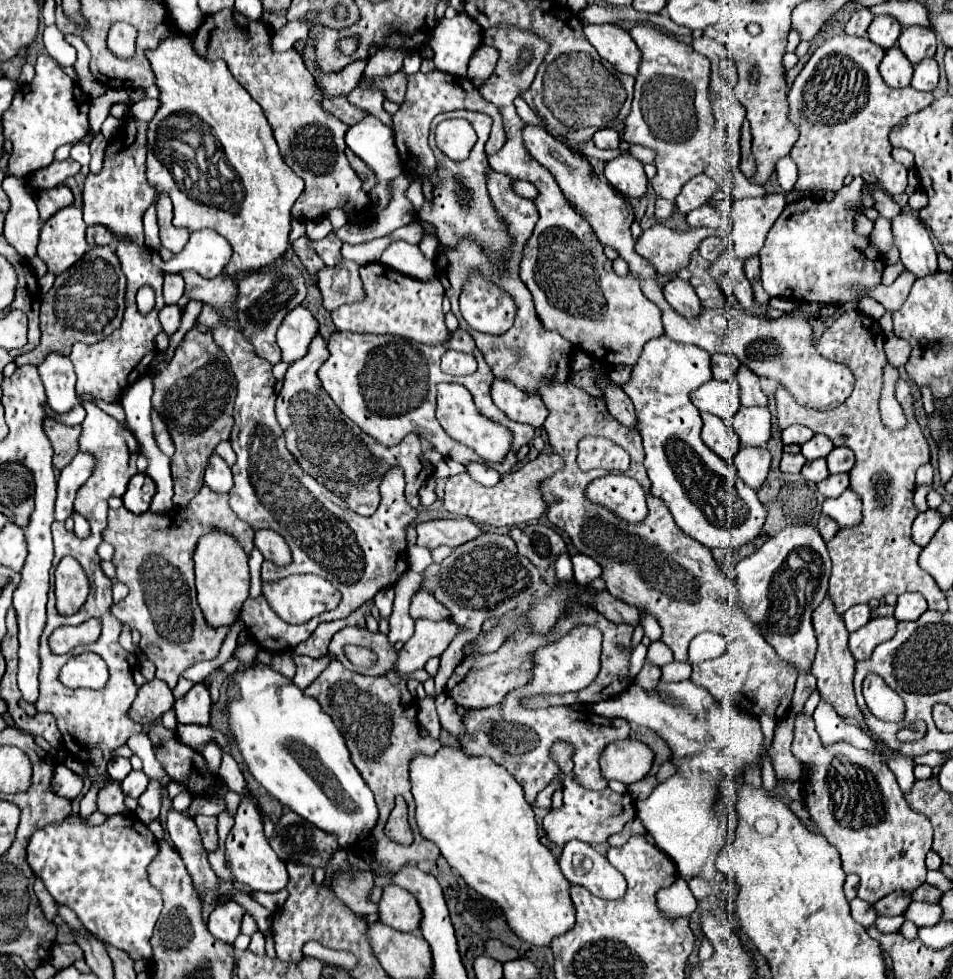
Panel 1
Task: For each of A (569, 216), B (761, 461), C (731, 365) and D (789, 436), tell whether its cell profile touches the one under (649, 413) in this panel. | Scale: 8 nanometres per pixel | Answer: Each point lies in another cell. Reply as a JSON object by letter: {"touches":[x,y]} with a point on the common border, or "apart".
{"A":{"touches":[644,346]},"B":{"touches":[748,485]},"C":{"touches":[711,367]},"D":"apart"}

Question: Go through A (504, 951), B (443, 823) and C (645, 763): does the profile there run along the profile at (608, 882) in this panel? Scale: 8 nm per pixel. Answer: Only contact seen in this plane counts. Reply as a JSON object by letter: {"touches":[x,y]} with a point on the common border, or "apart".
{"A":"apart","B":{"touches":[562,874]},"C":"apart"}

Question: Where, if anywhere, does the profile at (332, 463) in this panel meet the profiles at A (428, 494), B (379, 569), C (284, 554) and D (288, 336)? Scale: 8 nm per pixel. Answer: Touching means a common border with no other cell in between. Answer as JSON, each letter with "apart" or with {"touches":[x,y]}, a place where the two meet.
{"A":{"touches":[420,488]},"B":{"touches":[325,485]},"C":"apart","D":{"touches":[306,352]}}

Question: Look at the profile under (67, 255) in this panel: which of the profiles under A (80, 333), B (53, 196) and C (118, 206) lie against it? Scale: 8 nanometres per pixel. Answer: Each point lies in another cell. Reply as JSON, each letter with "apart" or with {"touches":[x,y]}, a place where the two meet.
{"A":{"touches":[75,263]},"B":{"touches":[58,211]},"C":{"touches":[83,218]}}

